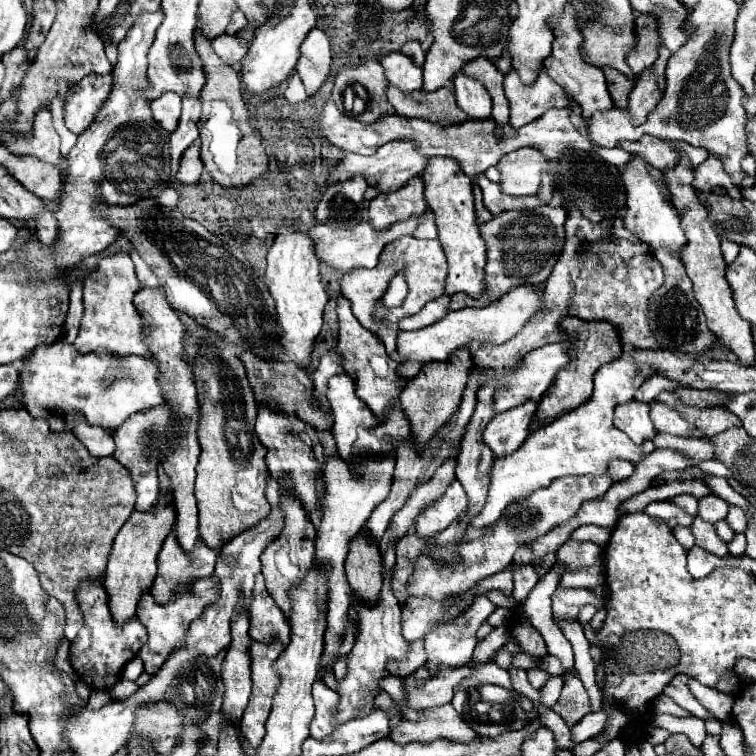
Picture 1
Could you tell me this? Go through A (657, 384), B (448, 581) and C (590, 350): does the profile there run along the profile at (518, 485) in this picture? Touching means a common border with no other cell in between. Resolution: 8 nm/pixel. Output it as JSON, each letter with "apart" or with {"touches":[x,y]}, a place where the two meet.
{"A":{"touches":[642,384]},"B":{"touches":[545,487]},"C":{"touches":[592,388]}}

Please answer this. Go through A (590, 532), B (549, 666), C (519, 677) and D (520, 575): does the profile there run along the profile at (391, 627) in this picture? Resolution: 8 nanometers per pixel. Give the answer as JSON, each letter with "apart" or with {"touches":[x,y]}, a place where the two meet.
{"A":"apart","B":"apart","C":"apart","D":"apart"}

